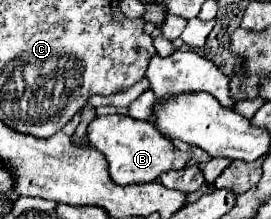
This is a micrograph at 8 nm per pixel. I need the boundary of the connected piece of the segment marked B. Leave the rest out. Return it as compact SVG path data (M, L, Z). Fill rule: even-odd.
M107 115L97 117L87 127L89 143L101 151L109 163L109 175L117 185L131 183L151 183L161 173L171 169L181 169L191 159L189 153L179 151L169 139L157 135L157 129L149 121L139 121L129 115Z

